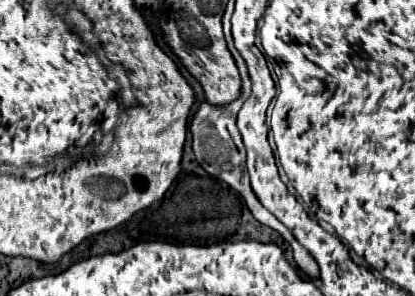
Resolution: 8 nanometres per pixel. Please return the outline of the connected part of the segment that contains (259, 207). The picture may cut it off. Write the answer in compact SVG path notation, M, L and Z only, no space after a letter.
M231 48L231 52L233 52L233 56L235 56L237 70L239 70L239 74L241 74L241 94L239 94L239 98L237 98L235 102L229 102L229 106L209 106L205 100L197 106L197 110L195 110L193 118L191 118L191 124L189 124L189 132L191 132L191 136L193 136L191 148L193 148L193 152L195 152L195 160L197 160L197 164L199 164L205 172L209 172L213 178L223 180L223 182L227 182L233 190L237 190L237 192L243 196L243 200L245 200L247 208L251 210L251 214L253 214L261 224L265 224L265 226L281 232L281 236L283 236L283 238L291 244L291 248L293 248L293 258L295 258L297 266L299 266L309 278L315 280L315 278L319 276L319 268L317 268L317 262L313 260L313 256L311 256L303 246L299 246L299 242L291 236L291 232L257 200L257 196L253 194L253 190L251 190L251 186L249 186L249 174L247 174L247 170L245 170L245 146L243 146L241 134L239 134L239 130L237 130L237 126L235 126L235 118L237 118L237 112L239 112L241 104L243 104L243 102L249 98L249 94L251 94L251 82L249 82L249 76L247 76L245 62L239 60L239 56L235 54L235 48Z

